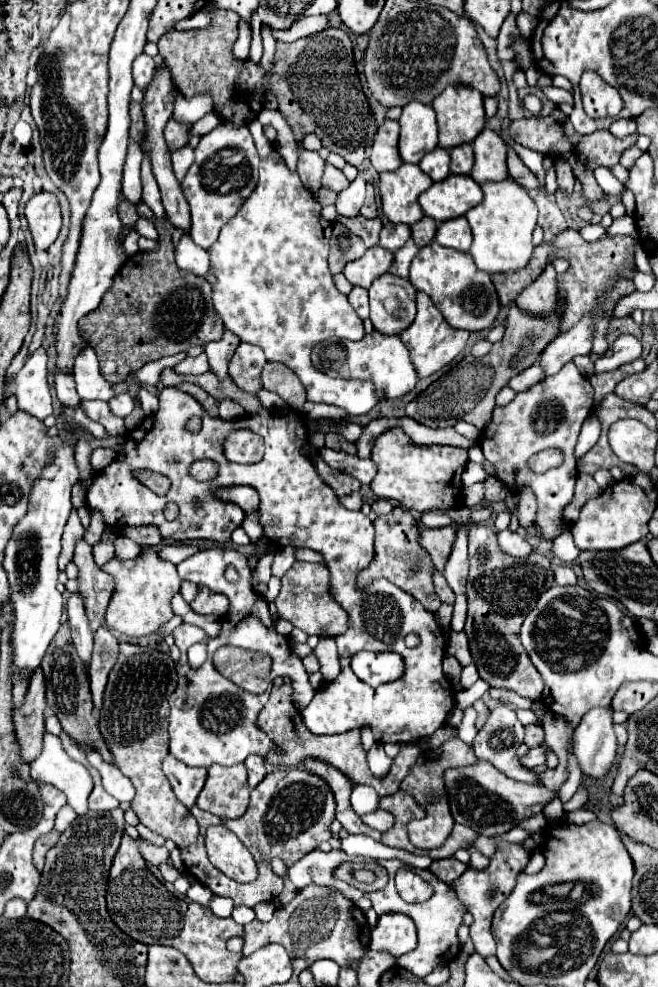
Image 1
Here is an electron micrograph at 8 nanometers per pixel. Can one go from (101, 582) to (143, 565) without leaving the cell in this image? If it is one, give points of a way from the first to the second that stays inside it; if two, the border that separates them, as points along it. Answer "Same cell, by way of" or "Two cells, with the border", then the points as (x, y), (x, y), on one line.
Two cells, with the border (102, 567), (102, 570), (110, 573), (111, 577), (115, 578), (115, 590), (114, 594), (112, 594), (110, 605), (106, 610), (104, 625)

